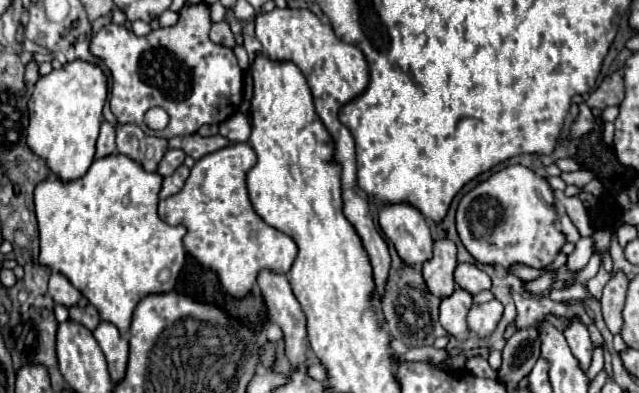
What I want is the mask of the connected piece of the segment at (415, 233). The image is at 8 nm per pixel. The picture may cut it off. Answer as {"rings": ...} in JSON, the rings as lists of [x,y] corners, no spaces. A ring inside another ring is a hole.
{"rings":[[[387,203],[379,209],[379,225],[409,265],[425,263],[433,255],[433,239],[425,217],[409,203]]]}

